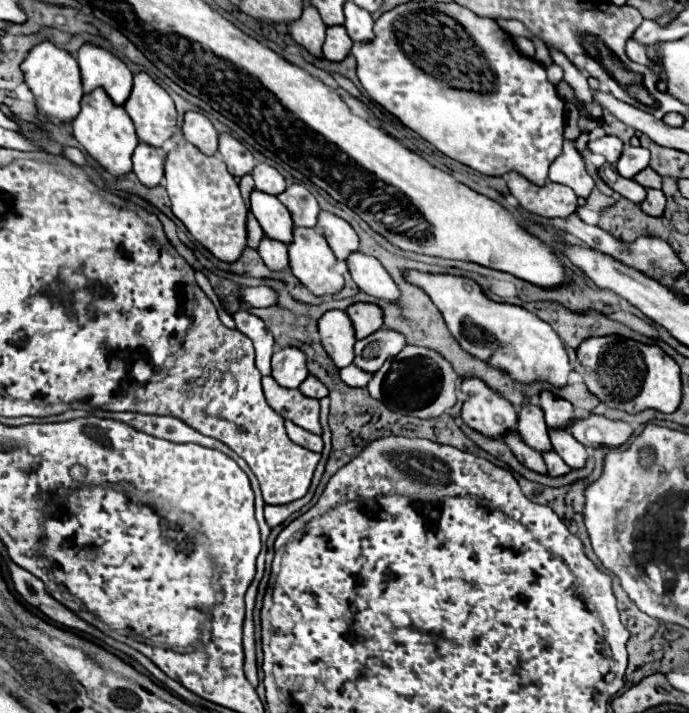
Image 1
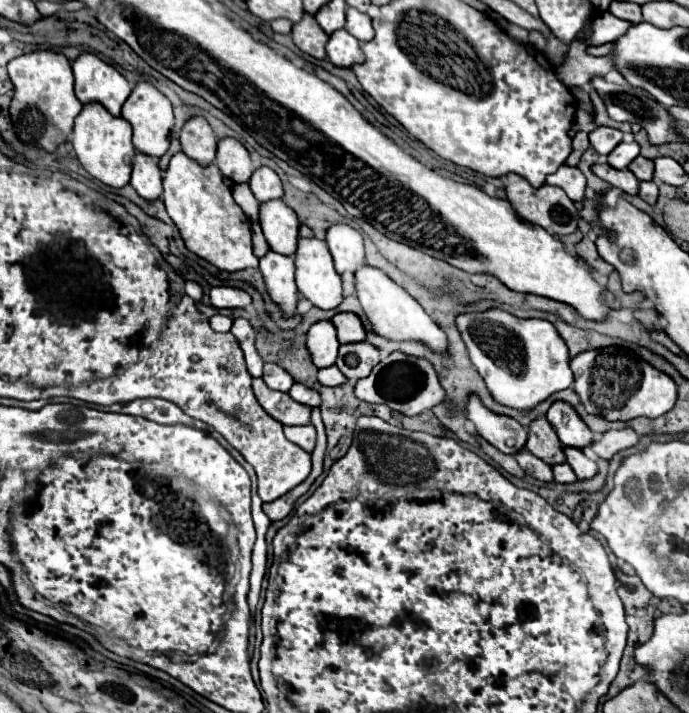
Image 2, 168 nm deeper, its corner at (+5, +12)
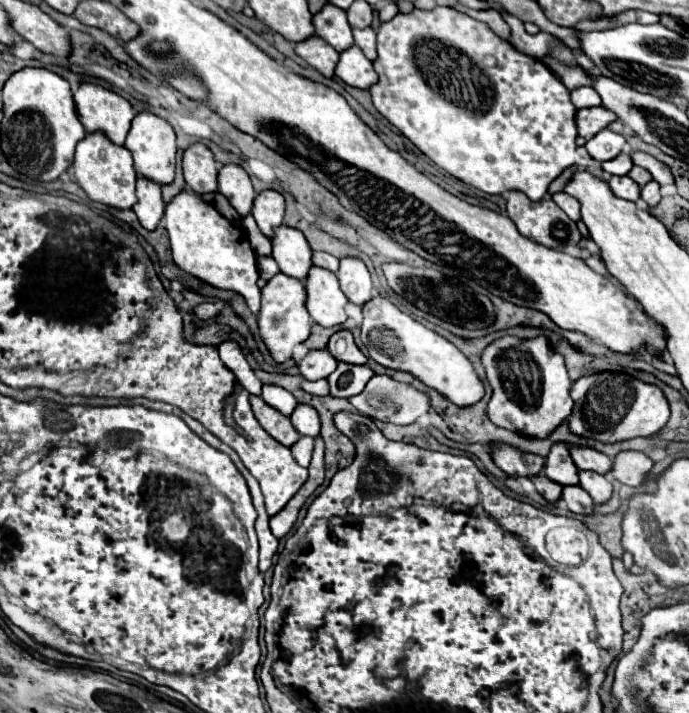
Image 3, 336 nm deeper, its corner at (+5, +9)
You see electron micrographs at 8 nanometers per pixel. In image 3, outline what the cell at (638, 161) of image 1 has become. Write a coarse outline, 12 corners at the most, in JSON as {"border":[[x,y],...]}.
{"border":[[630,155],[604,161],[602,169],[610,175],[628,175]]}

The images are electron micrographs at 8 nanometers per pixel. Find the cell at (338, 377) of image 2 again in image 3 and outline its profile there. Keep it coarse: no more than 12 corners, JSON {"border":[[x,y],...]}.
{"border":[[302,381],[300,389],[310,395],[328,395],[328,381]]}

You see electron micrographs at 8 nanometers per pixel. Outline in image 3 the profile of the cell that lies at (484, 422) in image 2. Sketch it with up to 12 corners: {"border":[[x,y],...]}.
{"border":[[492,447],[492,457],[508,477],[536,477],[542,457],[514,447]]}

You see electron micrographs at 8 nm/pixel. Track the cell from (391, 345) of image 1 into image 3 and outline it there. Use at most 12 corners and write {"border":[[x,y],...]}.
{"border":[[338,363],[330,397],[348,399],[366,387],[372,369]]}

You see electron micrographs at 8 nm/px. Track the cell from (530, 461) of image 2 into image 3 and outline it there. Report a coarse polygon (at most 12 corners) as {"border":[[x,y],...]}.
{"border":[[544,475],[534,479],[536,491],[548,501],[562,499],[562,487],[548,483]]}

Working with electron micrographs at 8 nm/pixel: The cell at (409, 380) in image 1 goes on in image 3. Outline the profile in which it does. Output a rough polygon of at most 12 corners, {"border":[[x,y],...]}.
{"border":[[374,375],[350,403],[366,417],[410,425],[428,397],[388,375]]}

